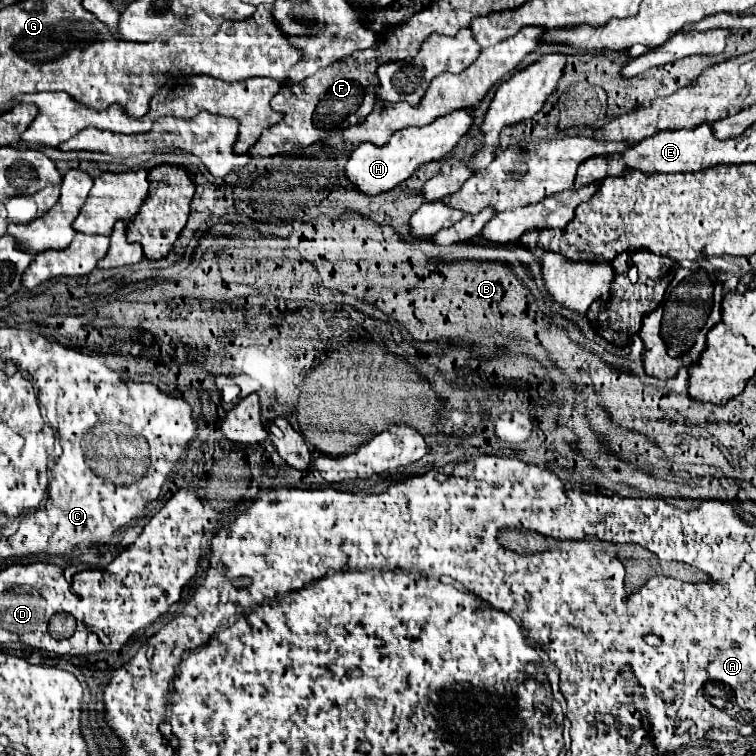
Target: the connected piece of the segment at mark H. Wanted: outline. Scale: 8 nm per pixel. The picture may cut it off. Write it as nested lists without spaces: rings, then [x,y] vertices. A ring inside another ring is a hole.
[[[459,109],[443,117],[437,117],[435,123],[429,123],[425,127],[401,129],[393,133],[393,137],[381,147],[375,143],[361,143],[357,149],[353,149],[345,165],[345,173],[363,193],[377,195],[381,191],[389,191],[399,183],[403,183],[405,179],[409,179],[419,165],[433,159],[441,159],[447,153],[451,153],[461,141],[461,137],[471,129],[471,125],[473,125],[473,109]]]

